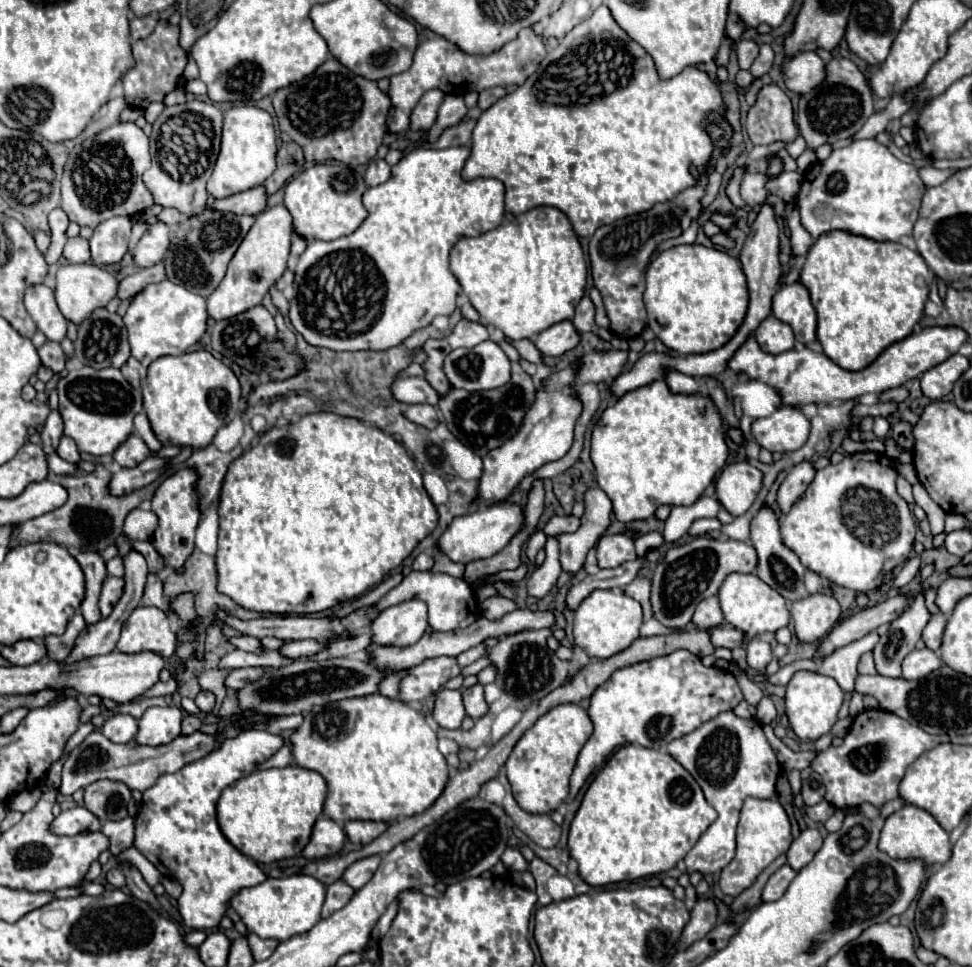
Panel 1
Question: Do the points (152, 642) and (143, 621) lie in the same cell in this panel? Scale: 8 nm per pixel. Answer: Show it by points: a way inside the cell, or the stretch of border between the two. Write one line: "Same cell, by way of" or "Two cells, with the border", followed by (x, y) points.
Same cell, by way of (150, 630)

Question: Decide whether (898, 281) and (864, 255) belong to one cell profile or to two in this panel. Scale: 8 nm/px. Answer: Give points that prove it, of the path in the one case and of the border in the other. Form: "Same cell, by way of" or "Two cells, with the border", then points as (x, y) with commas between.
Same cell, by way of (871, 279)

